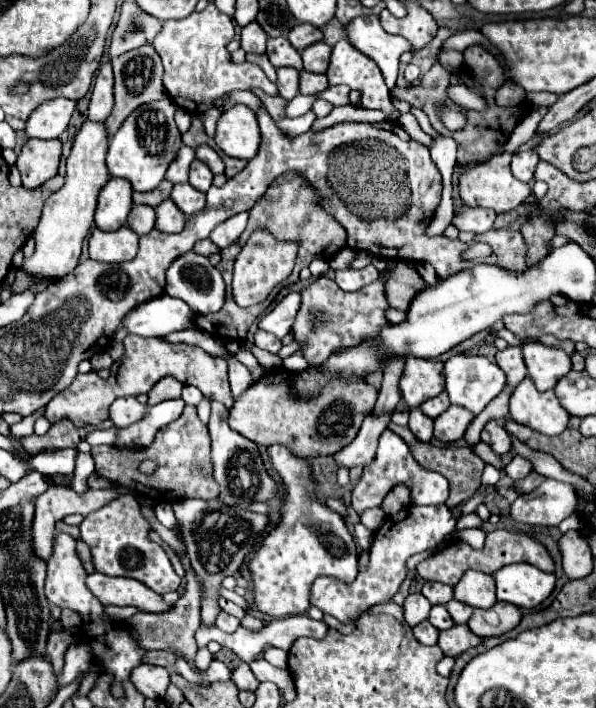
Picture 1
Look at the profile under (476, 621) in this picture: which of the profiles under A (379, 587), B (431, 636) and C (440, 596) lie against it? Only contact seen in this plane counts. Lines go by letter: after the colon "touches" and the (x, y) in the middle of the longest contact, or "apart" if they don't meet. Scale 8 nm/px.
A: apart
B: apart
C: apart

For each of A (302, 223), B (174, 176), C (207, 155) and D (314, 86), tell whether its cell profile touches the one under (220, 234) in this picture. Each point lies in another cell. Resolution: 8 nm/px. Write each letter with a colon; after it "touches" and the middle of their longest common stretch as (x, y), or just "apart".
A: touches (241, 234)
B: apart
C: apart
D: apart

